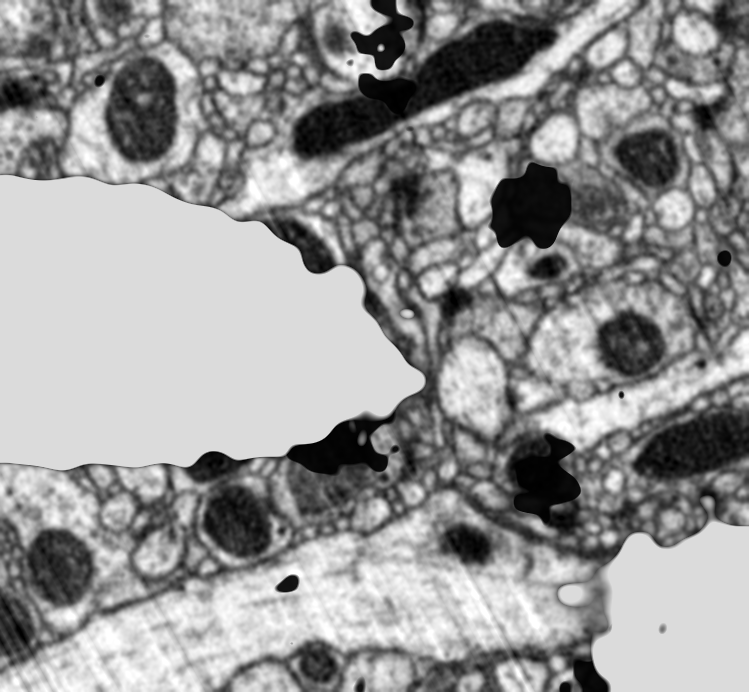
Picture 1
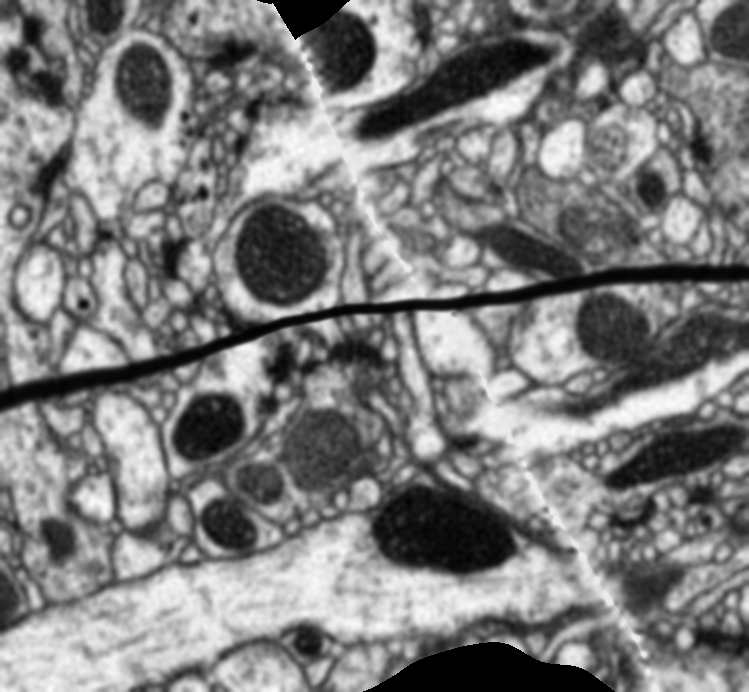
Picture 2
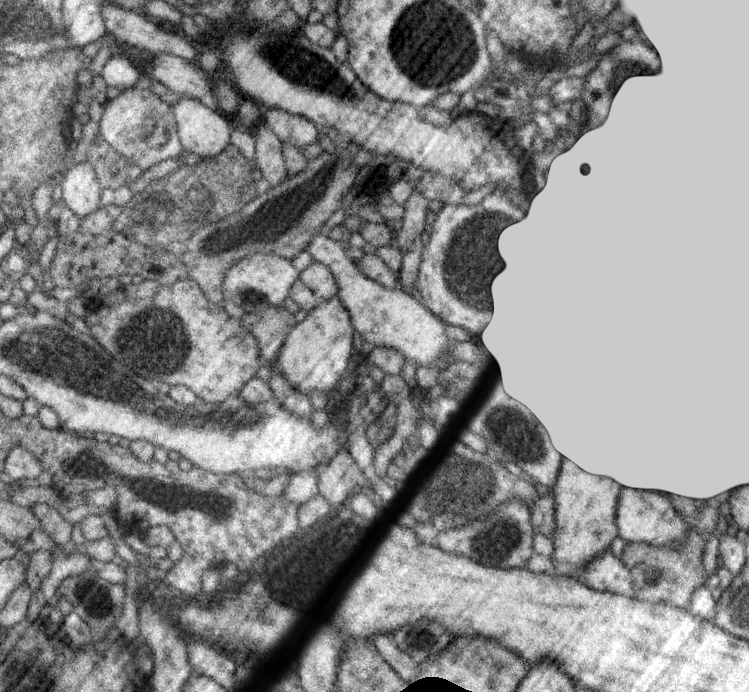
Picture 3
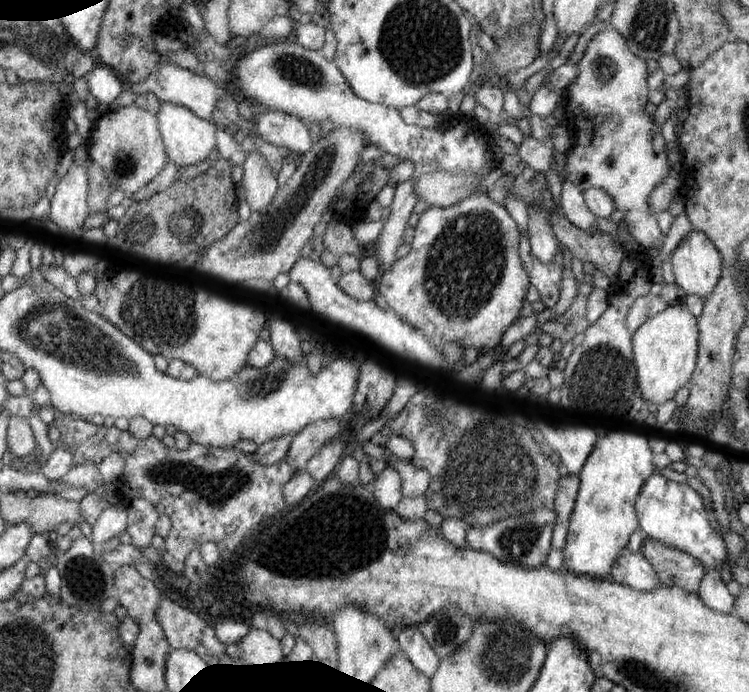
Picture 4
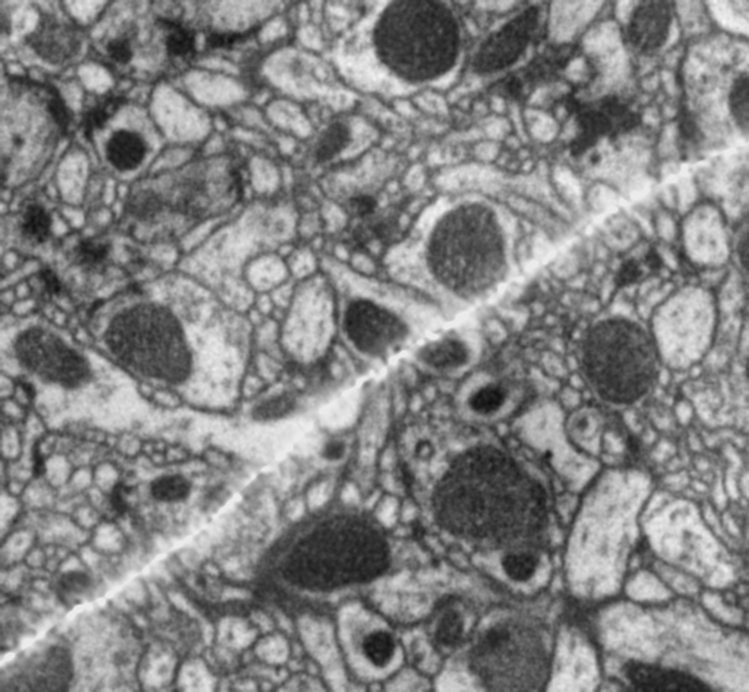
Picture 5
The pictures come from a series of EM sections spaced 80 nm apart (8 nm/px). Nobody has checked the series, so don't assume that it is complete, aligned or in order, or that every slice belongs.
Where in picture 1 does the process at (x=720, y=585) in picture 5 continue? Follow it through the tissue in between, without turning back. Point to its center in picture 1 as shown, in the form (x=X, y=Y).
(x=116, y=513)

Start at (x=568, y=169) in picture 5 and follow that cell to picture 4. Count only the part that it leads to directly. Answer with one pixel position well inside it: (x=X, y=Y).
(x=575, y=208)

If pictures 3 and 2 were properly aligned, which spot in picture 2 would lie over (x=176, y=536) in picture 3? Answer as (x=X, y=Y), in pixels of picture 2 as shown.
(x=588, y=524)

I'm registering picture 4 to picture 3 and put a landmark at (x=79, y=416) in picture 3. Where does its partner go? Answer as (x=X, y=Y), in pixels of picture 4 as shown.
(x=76, y=396)

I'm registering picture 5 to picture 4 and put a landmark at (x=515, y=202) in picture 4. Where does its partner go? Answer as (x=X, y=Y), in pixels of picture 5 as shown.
(x=512, y=195)

